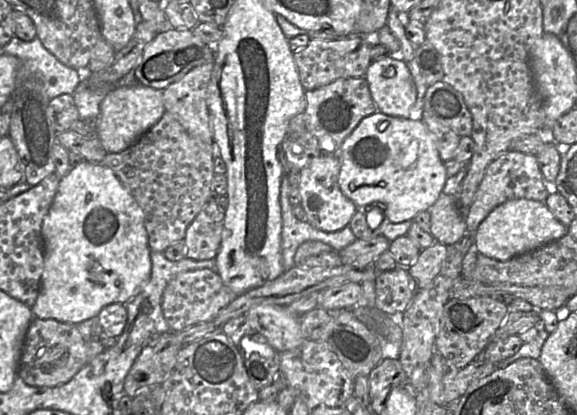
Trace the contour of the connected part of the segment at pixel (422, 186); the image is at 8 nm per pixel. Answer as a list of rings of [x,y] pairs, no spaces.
[[[378,111],[361,120],[344,140],[338,157],[341,162],[338,184],[343,194],[357,207],[384,204],[384,215],[391,223],[413,221],[417,214],[429,211],[443,193],[448,179],[436,142],[422,120],[392,117]]]

